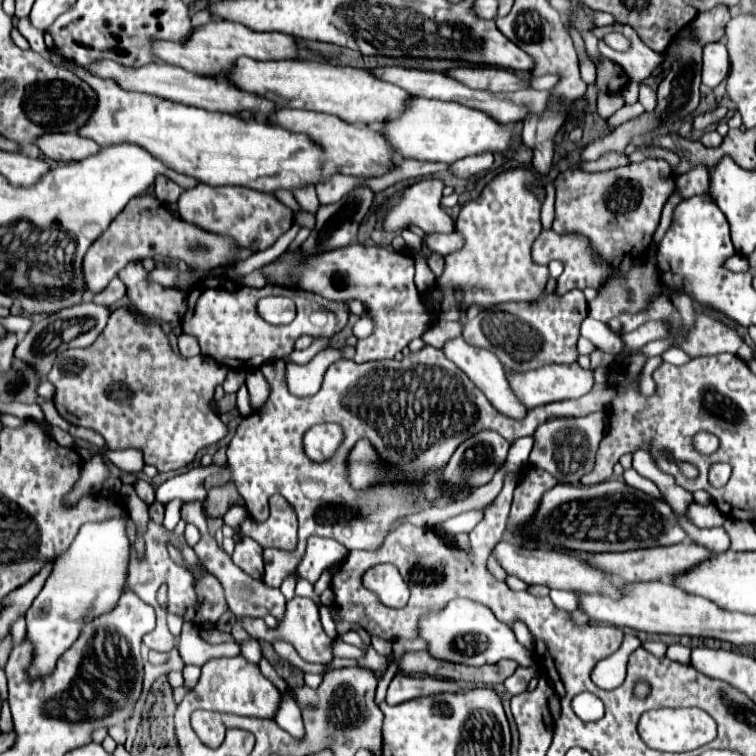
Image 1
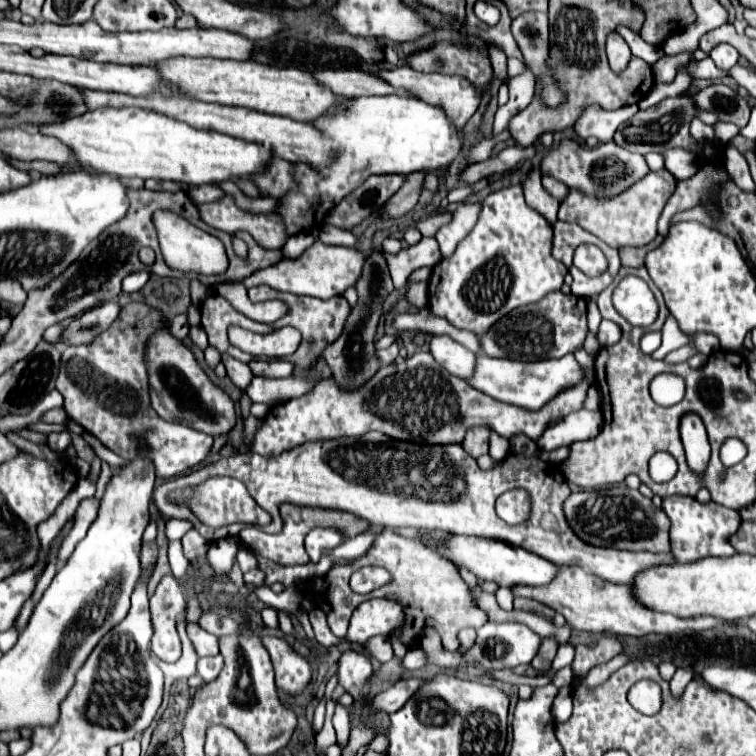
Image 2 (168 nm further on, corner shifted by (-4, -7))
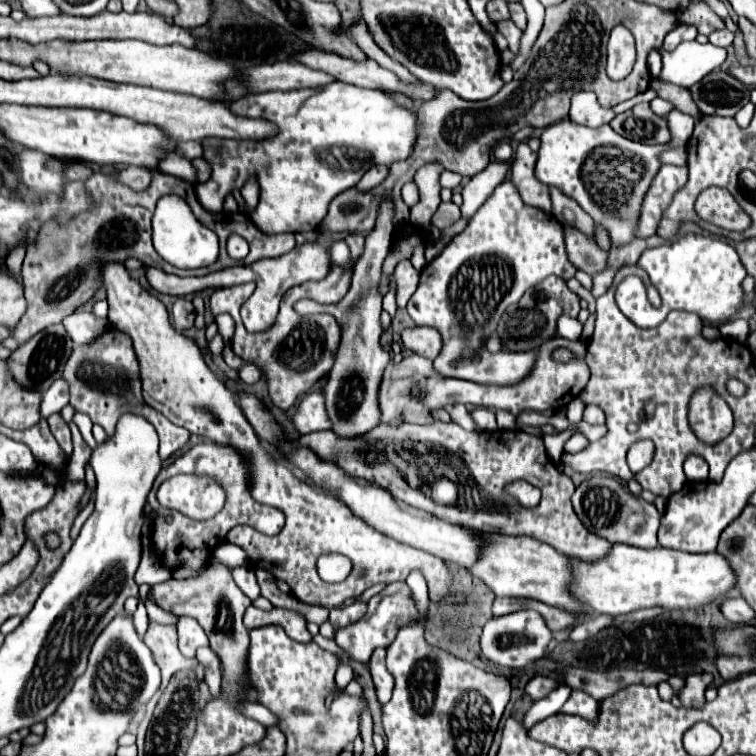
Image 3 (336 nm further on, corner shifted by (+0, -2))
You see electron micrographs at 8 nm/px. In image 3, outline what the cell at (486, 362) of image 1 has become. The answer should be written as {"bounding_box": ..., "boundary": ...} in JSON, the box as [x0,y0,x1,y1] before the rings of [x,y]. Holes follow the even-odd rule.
{"bounding_box":[401,326,443,360],"boundary":[[[419,326],[407,328],[401,338],[403,338],[405,348],[409,348],[411,352],[425,356],[429,360],[435,360],[443,348],[441,334],[435,328],[419,328]]]}

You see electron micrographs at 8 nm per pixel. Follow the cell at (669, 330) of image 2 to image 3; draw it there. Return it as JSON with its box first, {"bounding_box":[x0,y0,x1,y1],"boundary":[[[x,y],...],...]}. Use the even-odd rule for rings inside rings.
{"bounding_box":[716,318,750,342],"boundary":[[[737,318],[735,321],[730,321],[724,324],[716,326],[722,337],[731,338],[731,340],[737,340],[737,342],[745,342],[749,335],[750,328],[749,322],[743,320],[743,318]]]}

